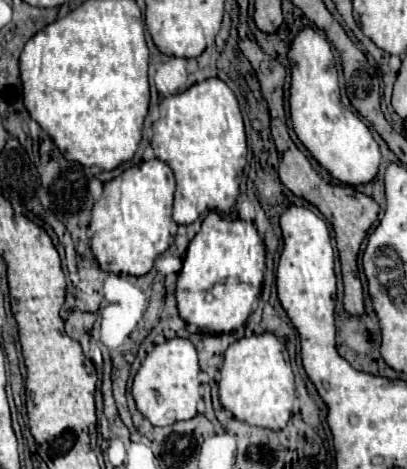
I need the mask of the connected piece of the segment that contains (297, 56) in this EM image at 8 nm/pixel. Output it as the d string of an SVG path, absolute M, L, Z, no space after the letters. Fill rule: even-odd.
M305 28L293 40L289 58L291 58L289 106L291 106L291 124L297 138L335 180L349 186L371 182L377 176L381 152L367 124L361 122L357 114L343 108L341 104L337 70L329 42L313 28Z

